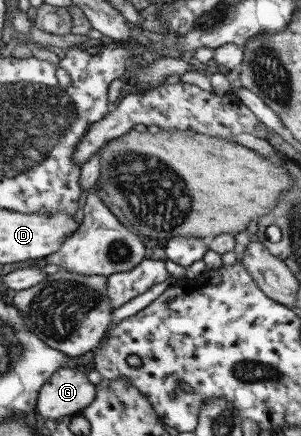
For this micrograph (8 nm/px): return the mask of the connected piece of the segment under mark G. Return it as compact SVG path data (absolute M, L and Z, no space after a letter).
M59 368L41 387L37 412L47 420L67 419L79 415L95 400L95 385L87 379L87 372L79 368Z

